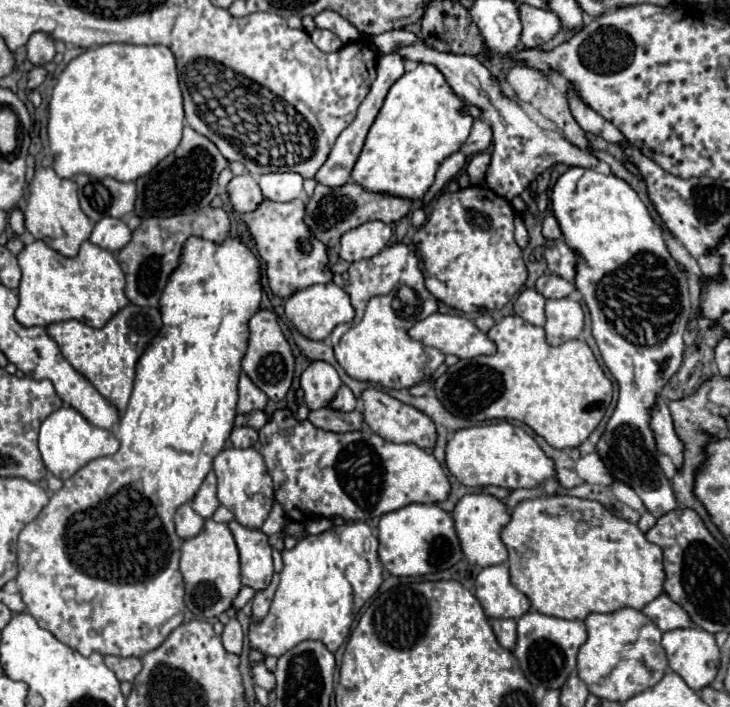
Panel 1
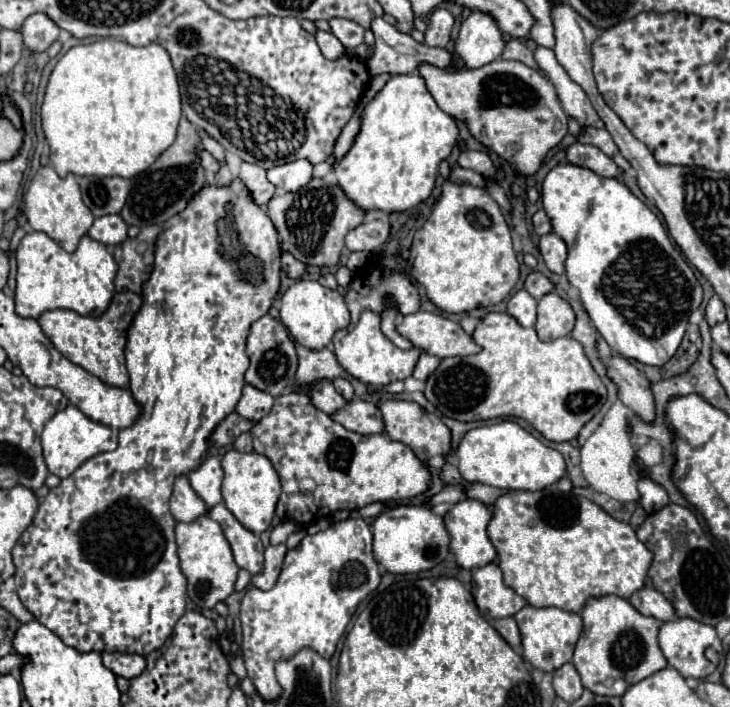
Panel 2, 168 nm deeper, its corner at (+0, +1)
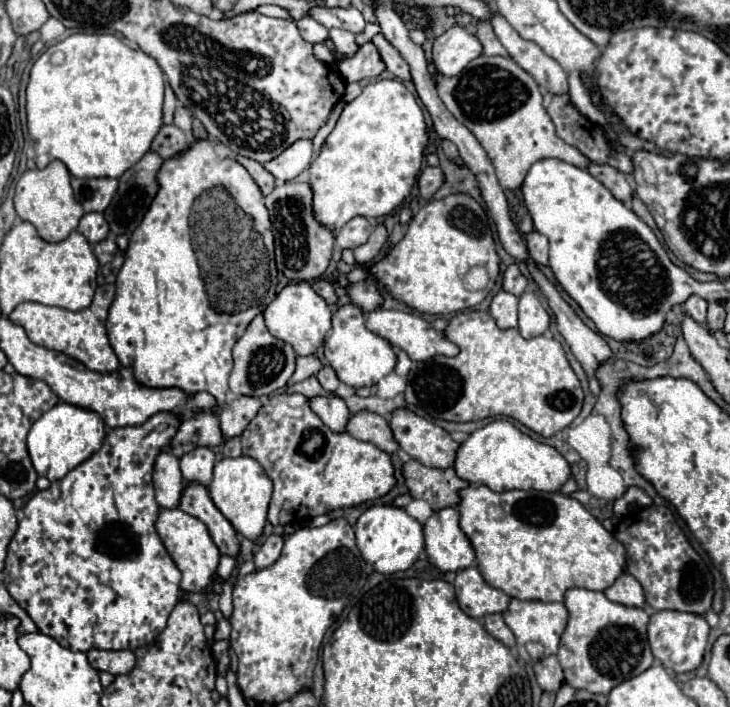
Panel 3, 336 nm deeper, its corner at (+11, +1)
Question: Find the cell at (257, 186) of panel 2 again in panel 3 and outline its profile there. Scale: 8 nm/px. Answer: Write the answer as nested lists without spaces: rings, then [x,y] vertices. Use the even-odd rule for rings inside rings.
[[[235,156],[235,160],[237,162],[241,162],[247,170],[249,170],[249,174],[253,176],[253,180],[257,182],[257,186],[261,188],[261,192],[267,196],[267,194],[271,194],[271,190],[273,190],[273,186],[275,186],[275,178],[273,178],[273,174],[271,172],[267,172],[259,162],[255,162],[255,160],[251,160],[251,158],[245,158],[245,156]]]

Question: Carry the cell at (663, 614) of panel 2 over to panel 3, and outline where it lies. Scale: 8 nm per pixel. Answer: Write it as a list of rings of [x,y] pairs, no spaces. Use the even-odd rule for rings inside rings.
[[[623,572],[609,588],[605,588],[603,594],[609,600],[625,604],[625,606],[641,608],[645,604],[645,592],[641,590],[641,584],[627,572]]]

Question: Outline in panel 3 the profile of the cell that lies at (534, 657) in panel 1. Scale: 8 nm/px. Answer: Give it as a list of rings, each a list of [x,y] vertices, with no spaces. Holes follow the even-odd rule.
[[[511,598],[509,608],[503,612],[505,624],[517,638],[519,656],[527,660],[525,642],[539,642],[545,648],[543,656],[557,654],[559,638],[565,630],[569,614],[563,602],[541,602],[541,600],[517,600]]]

